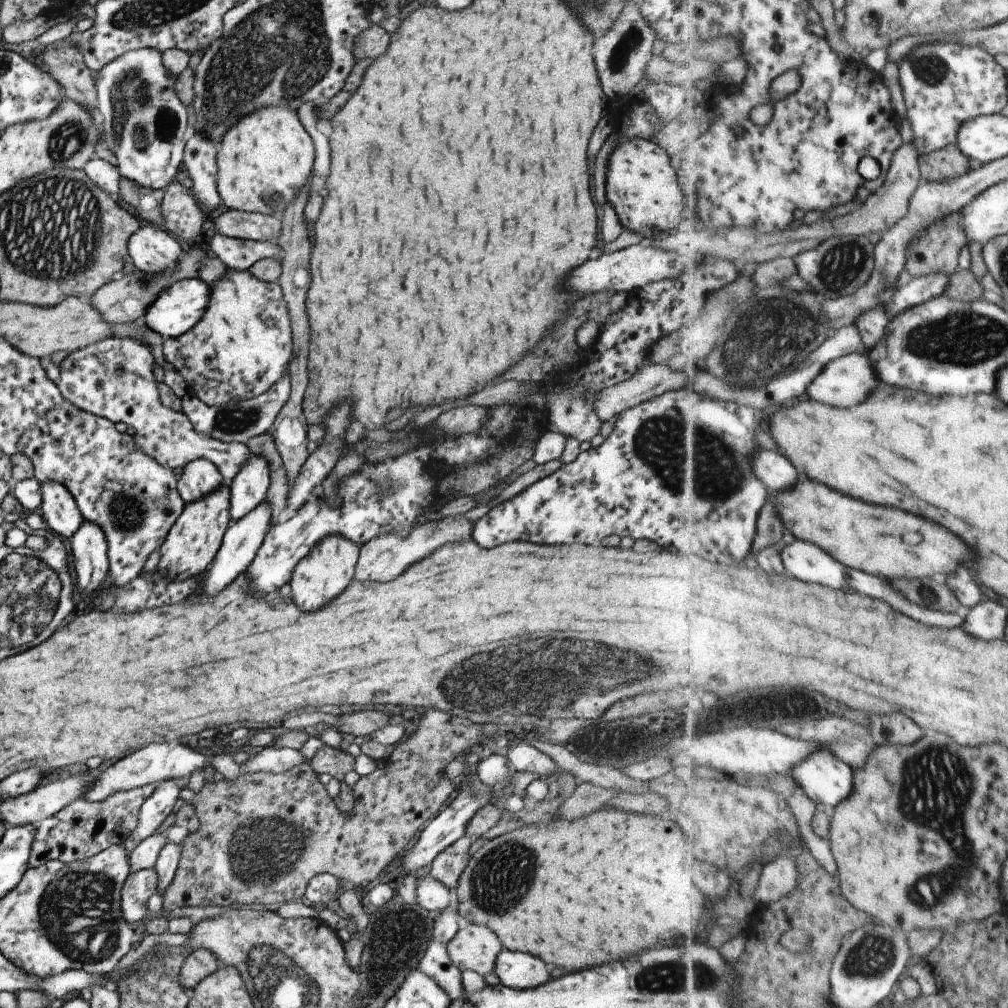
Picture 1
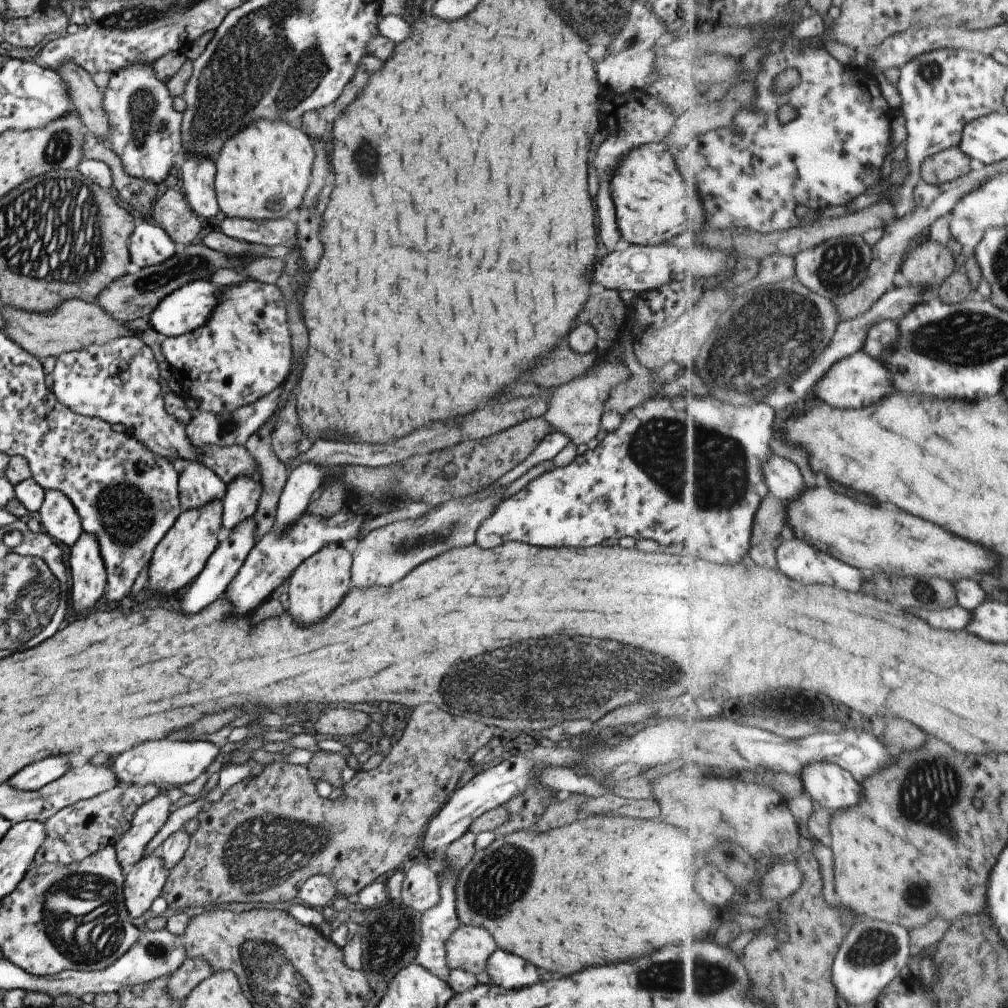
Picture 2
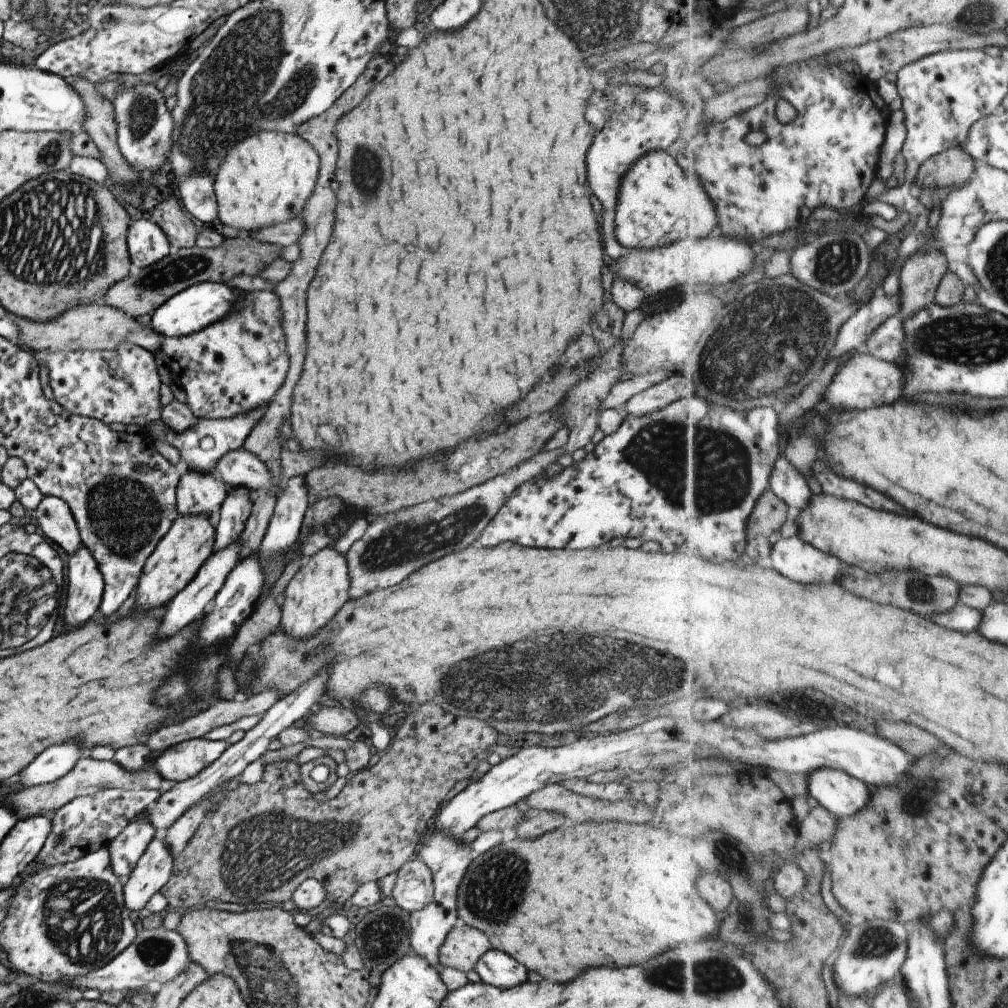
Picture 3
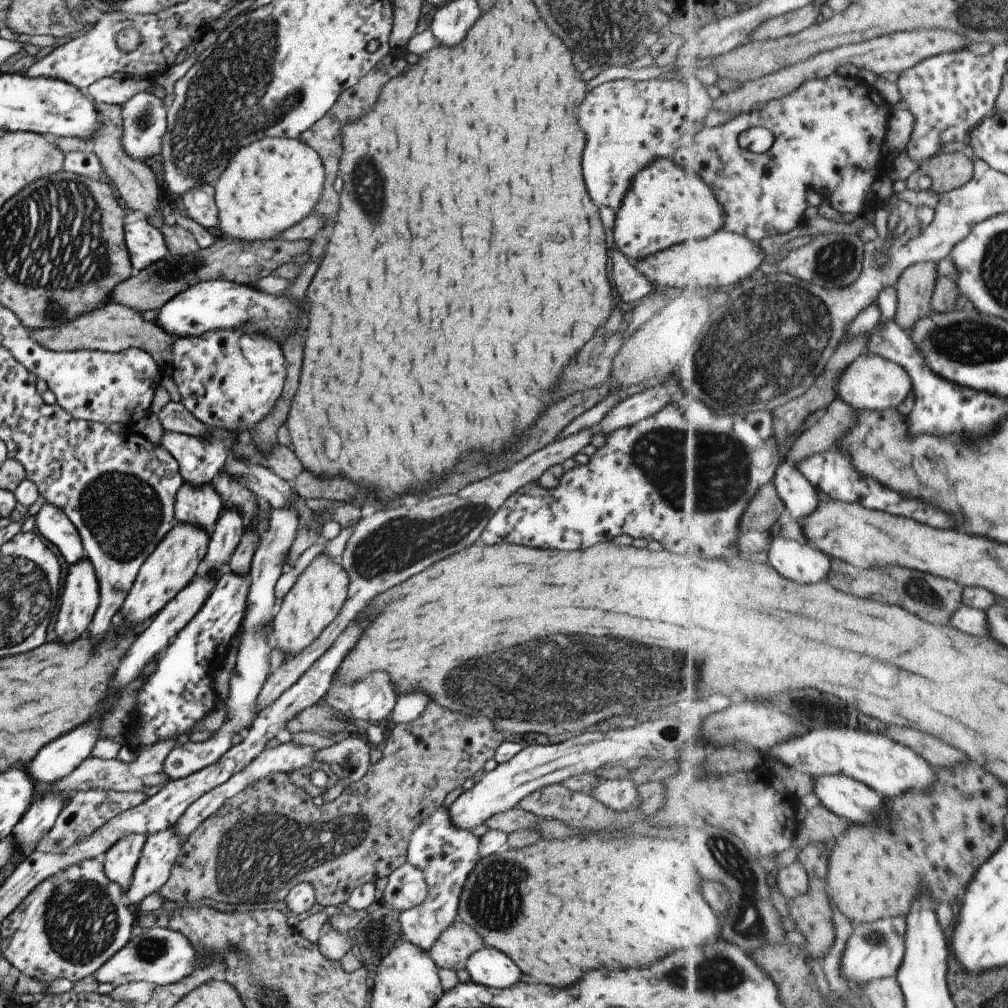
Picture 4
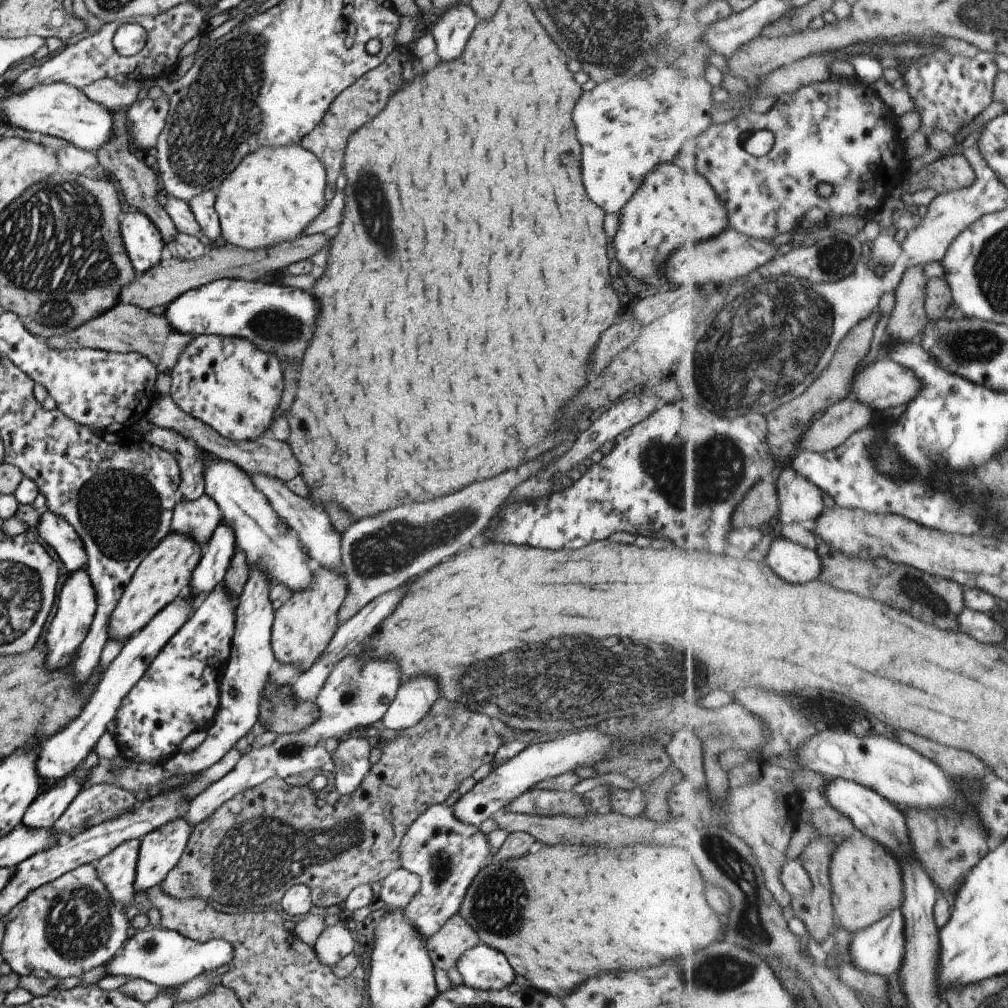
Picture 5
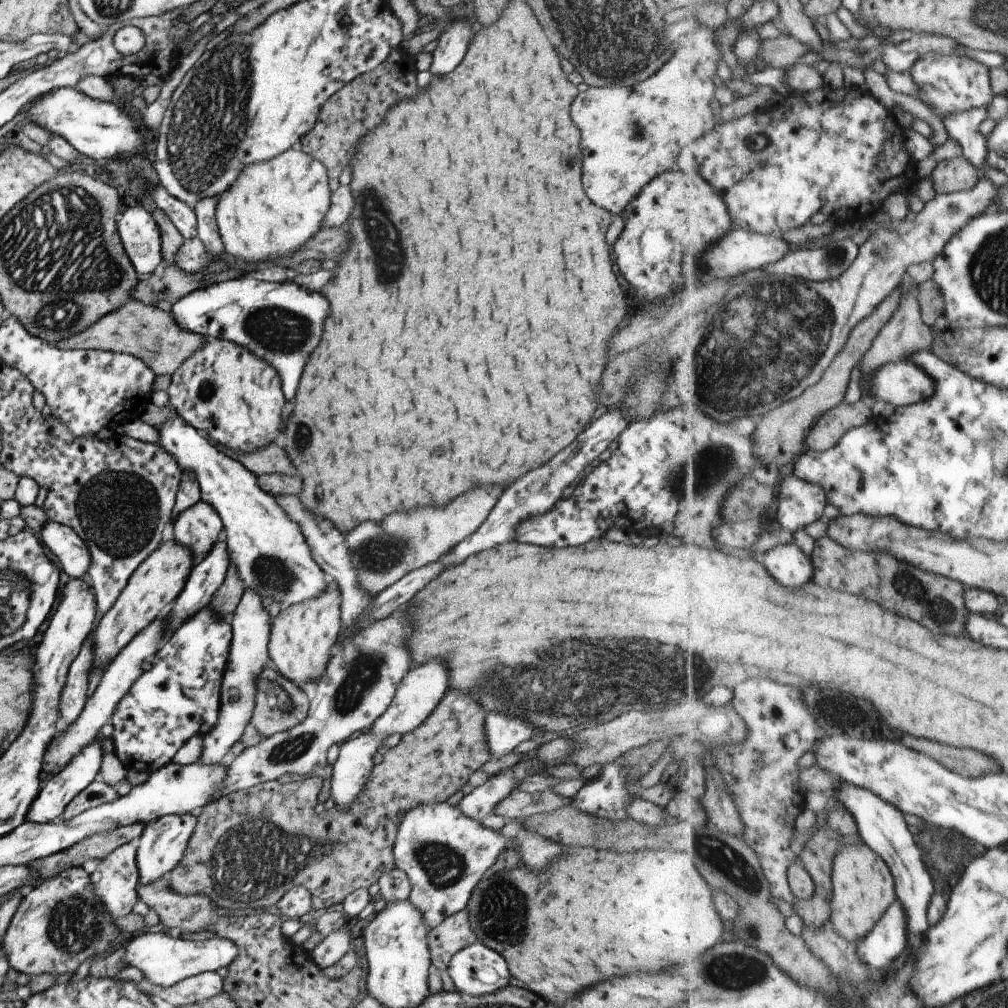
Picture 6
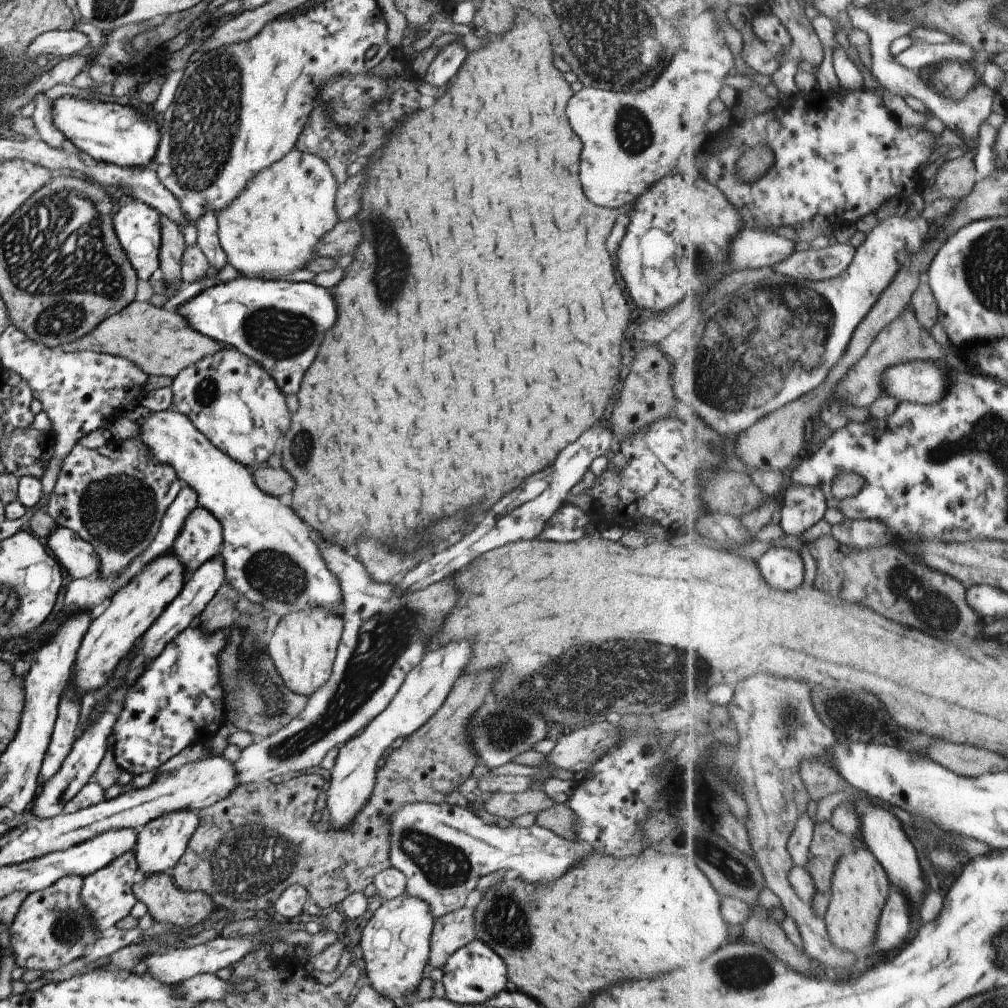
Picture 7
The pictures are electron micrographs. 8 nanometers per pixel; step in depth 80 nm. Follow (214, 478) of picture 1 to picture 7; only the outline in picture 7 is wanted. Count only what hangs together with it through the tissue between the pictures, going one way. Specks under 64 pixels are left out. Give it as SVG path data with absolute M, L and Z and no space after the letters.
M198 505L175 537L172 552L184 563L186 573L192 574L203 562L220 554L223 528L213 512Z

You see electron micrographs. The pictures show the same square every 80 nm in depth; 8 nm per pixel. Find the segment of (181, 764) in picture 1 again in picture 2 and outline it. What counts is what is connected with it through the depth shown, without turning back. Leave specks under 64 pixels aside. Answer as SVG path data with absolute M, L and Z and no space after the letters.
M164 739L156 742L140 744L128 752L123 752L116 757L111 769L116 775L120 785L156 785L160 790L165 787L178 787L188 784L214 762L220 747L209 741L177 741Z

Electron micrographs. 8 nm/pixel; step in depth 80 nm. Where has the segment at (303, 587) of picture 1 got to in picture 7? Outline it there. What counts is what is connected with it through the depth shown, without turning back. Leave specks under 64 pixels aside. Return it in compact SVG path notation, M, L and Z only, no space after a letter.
M322 607L291 612L279 618L272 637L267 638L266 650L290 690L309 697L317 688L325 685L331 673L342 631L341 616Z

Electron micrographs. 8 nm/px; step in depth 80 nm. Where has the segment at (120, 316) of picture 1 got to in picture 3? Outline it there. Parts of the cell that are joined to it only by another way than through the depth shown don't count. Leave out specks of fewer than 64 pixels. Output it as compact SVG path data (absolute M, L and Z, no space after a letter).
M246 232L240 233L233 239L226 238L219 247L213 249L203 249L198 246L179 249L171 247L168 256L162 260L141 268L138 274L132 274L115 282L101 301L105 305L121 310L133 319L143 314L152 315L163 302L189 286L206 281L224 283L236 275L248 277L258 275L267 264L280 257L280 249L283 248L261 243Z

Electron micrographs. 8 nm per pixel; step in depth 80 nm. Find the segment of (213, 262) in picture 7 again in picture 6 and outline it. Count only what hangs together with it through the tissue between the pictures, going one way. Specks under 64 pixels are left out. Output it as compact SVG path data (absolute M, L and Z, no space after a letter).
M204 197L192 209L197 216L197 237L204 243L210 256L218 257L225 254L225 248L218 230L216 205L216 197Z

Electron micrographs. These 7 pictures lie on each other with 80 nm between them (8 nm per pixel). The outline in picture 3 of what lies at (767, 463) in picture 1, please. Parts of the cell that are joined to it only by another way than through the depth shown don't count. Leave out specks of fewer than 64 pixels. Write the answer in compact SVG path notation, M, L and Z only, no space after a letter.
M781 456L775 464L771 488L789 504L791 509L798 511L806 508L814 496L810 480L785 456Z

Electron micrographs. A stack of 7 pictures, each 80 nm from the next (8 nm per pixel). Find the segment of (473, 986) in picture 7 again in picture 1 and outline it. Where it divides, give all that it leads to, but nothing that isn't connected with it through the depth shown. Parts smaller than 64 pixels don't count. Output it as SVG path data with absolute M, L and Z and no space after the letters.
M502 949L495 962L501 984L513 989L532 989L550 980L550 972L542 960L532 954Z

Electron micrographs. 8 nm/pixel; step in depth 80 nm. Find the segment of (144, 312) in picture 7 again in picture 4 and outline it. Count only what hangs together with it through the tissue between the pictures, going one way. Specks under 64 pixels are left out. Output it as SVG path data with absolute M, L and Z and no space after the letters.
M107 302L94 310L80 314L80 318L70 319L57 327L30 329L29 335L49 351L108 351L109 353L122 352L130 347L145 350L161 370L167 368L170 356L170 345L174 336L169 335L155 321L146 321L142 314L130 307Z

